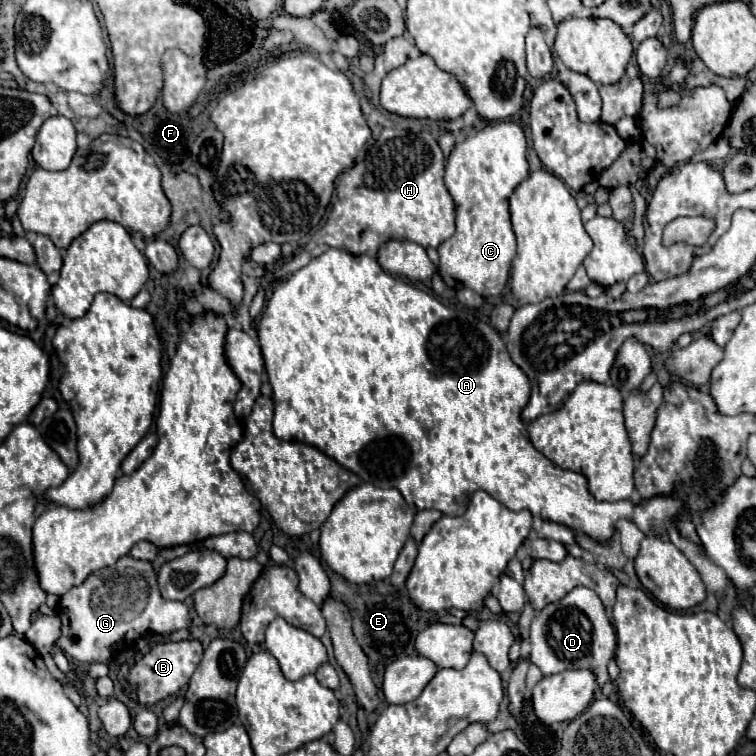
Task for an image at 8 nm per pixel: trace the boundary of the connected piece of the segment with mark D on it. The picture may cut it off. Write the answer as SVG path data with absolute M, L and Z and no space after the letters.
M576 587L560 601L538 611L530 627L530 645L530 661L546 677L568 669L590 669L600 688L610 681L606 667L616 651L616 635L600 597L588 587Z

